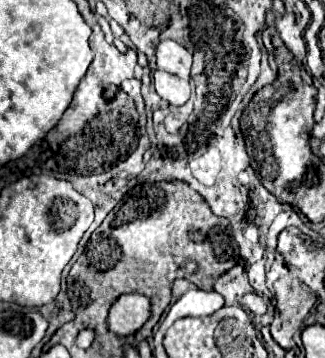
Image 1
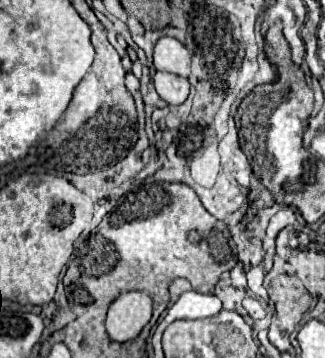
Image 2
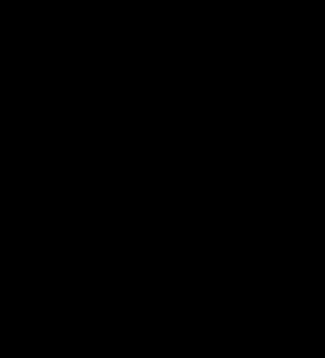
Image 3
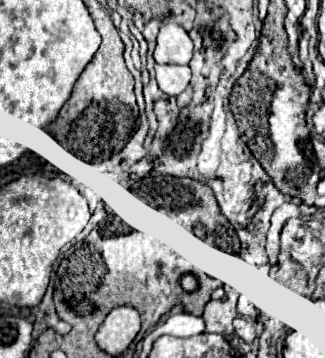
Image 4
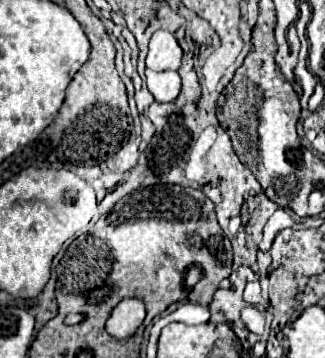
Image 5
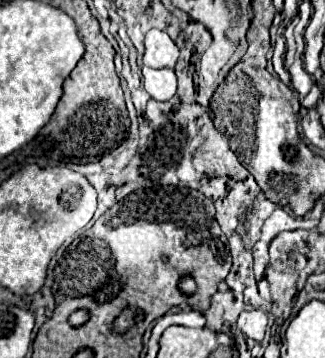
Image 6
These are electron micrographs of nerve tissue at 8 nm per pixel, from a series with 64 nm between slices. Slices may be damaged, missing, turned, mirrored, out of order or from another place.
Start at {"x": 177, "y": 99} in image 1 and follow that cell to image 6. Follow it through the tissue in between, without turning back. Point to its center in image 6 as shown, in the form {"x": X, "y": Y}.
{"x": 160, "y": 84}

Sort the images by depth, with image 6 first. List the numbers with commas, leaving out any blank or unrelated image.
6, 5, 4, 2, 1

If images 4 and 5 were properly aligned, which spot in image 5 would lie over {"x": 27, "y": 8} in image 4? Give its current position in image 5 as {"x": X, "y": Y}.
{"x": 16, "y": 25}

